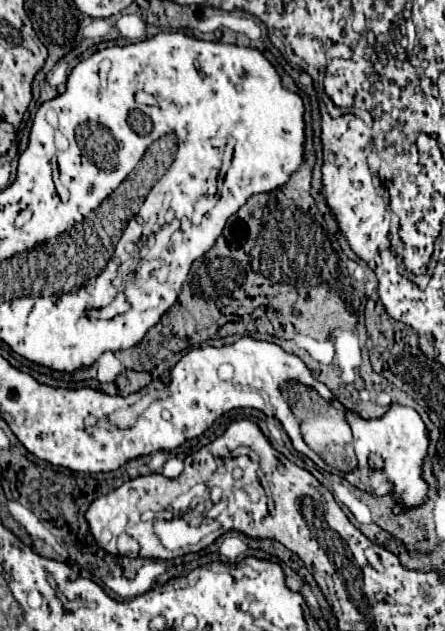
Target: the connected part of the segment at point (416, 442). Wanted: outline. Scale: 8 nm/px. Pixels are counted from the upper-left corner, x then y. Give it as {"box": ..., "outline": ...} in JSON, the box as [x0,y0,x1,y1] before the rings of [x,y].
{"box":[343,404,428,512],"outline":[[[390,404],[382,418],[364,420],[362,416],[343,408],[346,419],[354,432],[354,448],[358,458],[358,468],[352,472],[350,482],[360,490],[372,494],[394,494],[398,504],[394,512],[402,512],[408,506],[420,506],[428,494],[428,486],[422,480],[422,460],[427,457],[428,432],[416,410]]]}

